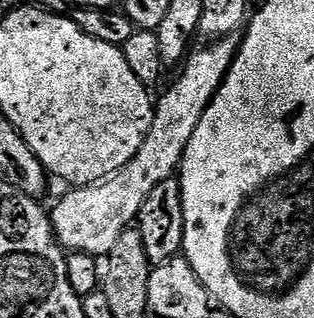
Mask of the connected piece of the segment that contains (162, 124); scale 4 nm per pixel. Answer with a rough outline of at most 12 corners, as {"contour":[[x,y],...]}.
{"contour":[[233,36],[195,48],[119,173],[50,213],[63,249],[105,259],[179,172],[230,73]]}

